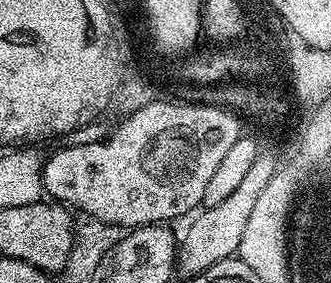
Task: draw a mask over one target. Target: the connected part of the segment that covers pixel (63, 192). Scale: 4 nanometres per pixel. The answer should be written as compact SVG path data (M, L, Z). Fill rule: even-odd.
M152 100L139 110L126 115L117 125L117 130L103 138L99 143L84 144L82 146L61 146L57 152L51 153L44 159L44 164L41 169L41 186L50 195L56 203L63 203L76 211L81 210L87 213L90 219L100 222L114 224L122 228L143 227L149 224L168 223L173 221L175 217L181 215L190 215L194 213L203 203L206 184L210 181L211 175L217 170L219 163L225 158L226 151L239 140L243 134L243 129L239 124L238 118L225 107L213 102L180 102L174 100Z

